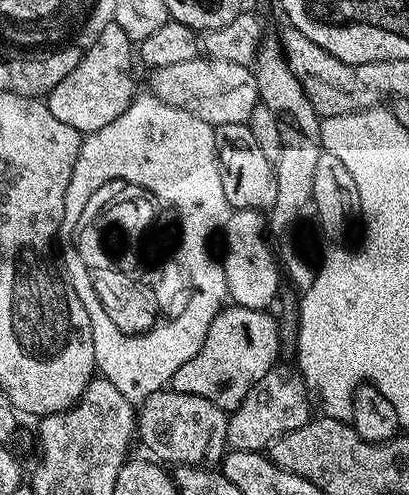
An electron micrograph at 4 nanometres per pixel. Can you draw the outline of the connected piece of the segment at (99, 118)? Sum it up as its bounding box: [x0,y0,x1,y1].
[47,22,135,133]

